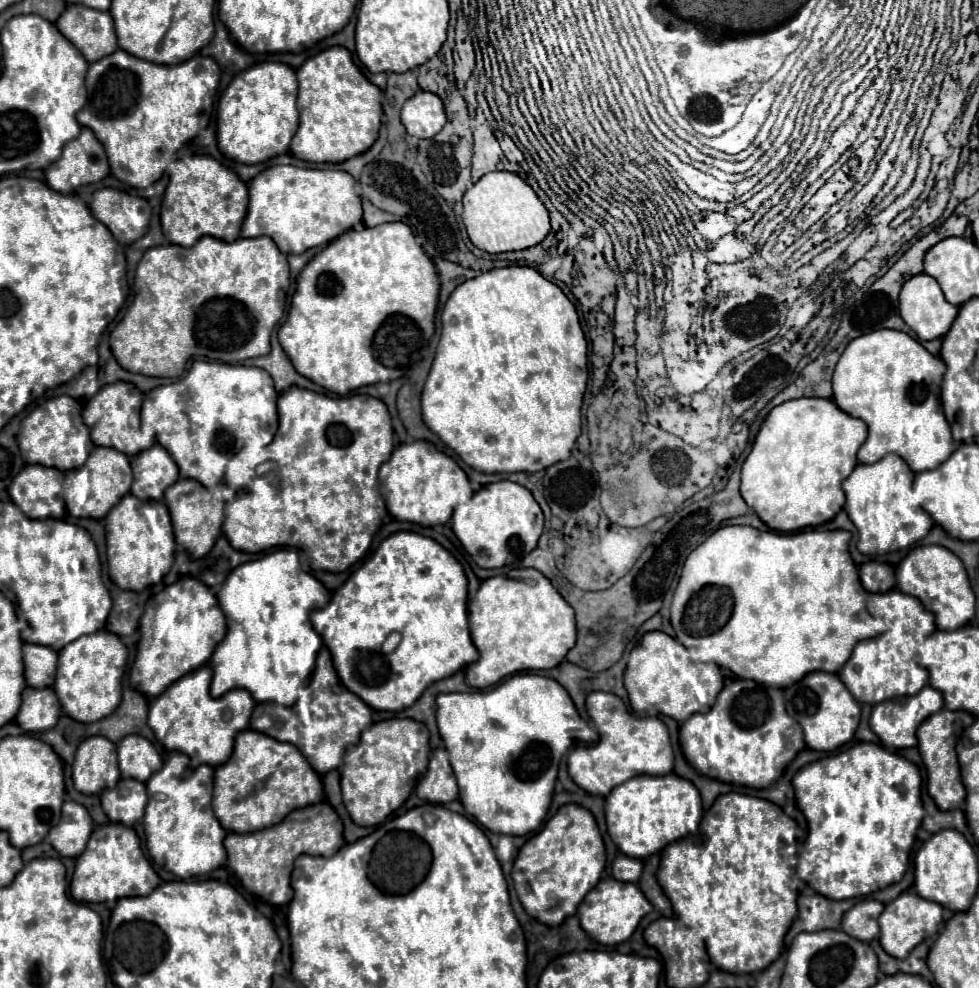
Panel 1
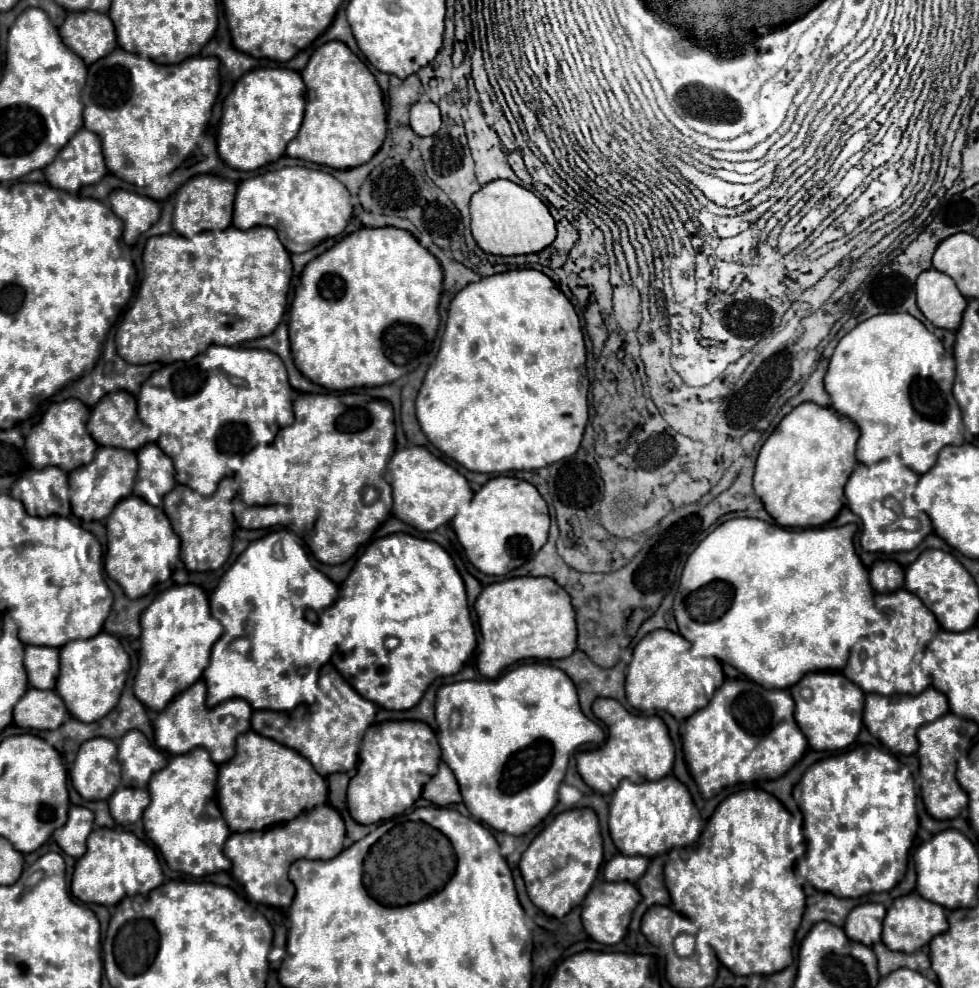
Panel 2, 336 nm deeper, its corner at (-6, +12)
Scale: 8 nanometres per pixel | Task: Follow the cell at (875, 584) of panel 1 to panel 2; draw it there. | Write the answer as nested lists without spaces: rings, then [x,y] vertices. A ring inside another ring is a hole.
[[[877,560],[871,566],[871,586],[875,592],[895,592],[903,588],[903,568],[895,560]]]

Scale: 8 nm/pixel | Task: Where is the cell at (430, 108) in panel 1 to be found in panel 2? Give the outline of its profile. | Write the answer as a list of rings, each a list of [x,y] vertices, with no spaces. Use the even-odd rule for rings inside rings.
[[[415,102],[411,106],[411,128],[417,136],[433,136],[441,128],[441,114],[435,102]]]

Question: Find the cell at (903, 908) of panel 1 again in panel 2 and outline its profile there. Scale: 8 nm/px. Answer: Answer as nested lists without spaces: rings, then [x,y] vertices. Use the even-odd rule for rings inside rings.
[[[917,892],[899,896],[893,900],[893,904],[887,910],[887,916],[883,920],[883,944],[889,950],[899,950],[899,952],[915,952],[919,948],[923,948],[925,944],[931,942],[933,936],[937,936],[939,932],[947,930],[947,916],[945,916],[945,908],[931,902],[931,900],[923,900],[923,896],[919,896]]]

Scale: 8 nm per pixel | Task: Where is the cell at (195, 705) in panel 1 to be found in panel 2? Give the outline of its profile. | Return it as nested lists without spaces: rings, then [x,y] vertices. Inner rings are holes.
[[[197,680],[191,688],[183,690],[163,712],[157,714],[154,721],[154,743],[171,752],[171,754],[185,754],[191,748],[207,748],[215,764],[227,762],[235,754],[235,738],[251,728],[251,714],[253,708],[247,700],[227,700],[217,704],[215,708],[205,706],[205,684]]]

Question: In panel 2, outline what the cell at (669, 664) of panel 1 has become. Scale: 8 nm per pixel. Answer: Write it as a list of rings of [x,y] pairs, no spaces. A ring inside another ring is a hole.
[[[653,630],[641,638],[633,650],[633,660],[627,666],[625,692],[627,700],[637,710],[665,710],[675,720],[685,720],[695,714],[699,708],[705,708],[711,700],[711,694],[723,684],[721,664],[713,658],[709,662],[691,658],[691,644],[683,636],[671,630]]]

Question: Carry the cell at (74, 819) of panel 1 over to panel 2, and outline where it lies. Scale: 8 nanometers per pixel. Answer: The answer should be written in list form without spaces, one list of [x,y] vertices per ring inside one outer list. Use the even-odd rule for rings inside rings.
[[[71,806],[67,822],[63,824],[63,828],[57,828],[53,832],[53,838],[65,854],[79,858],[87,850],[85,842],[91,830],[93,830],[93,812],[85,806]]]

